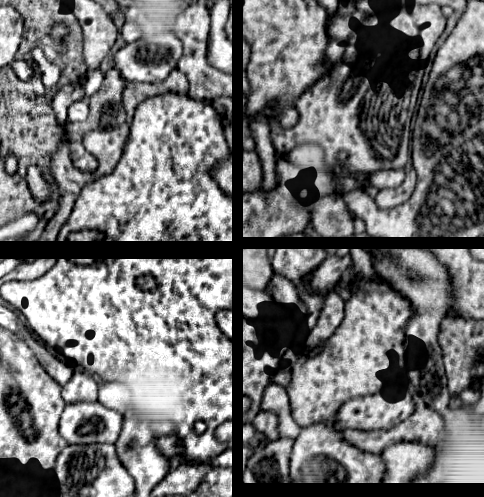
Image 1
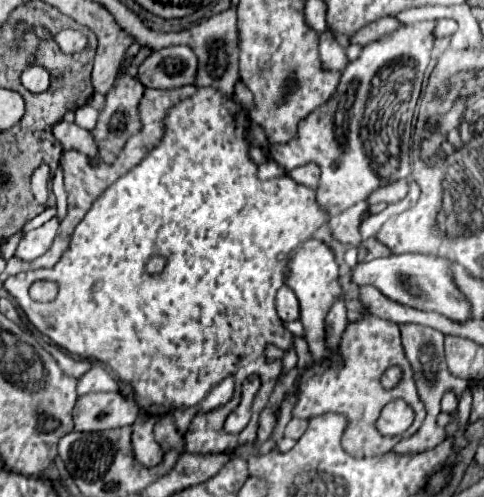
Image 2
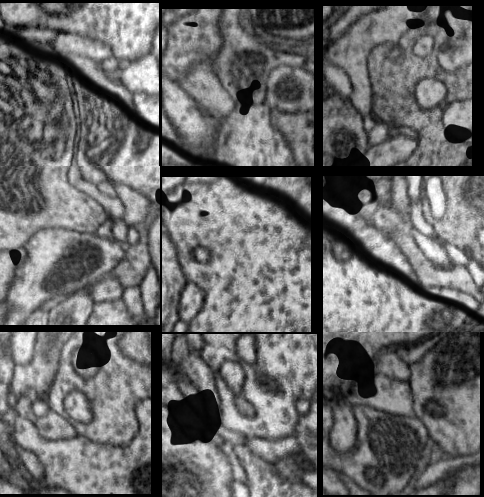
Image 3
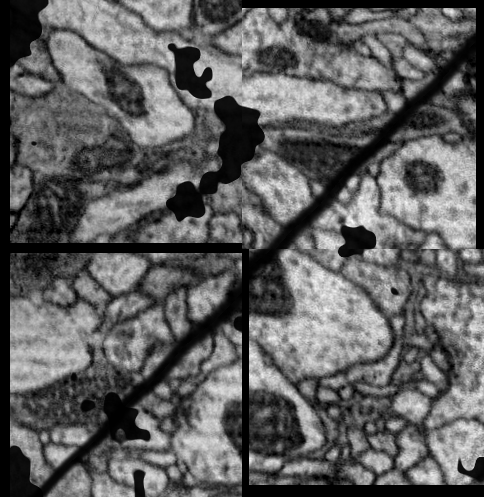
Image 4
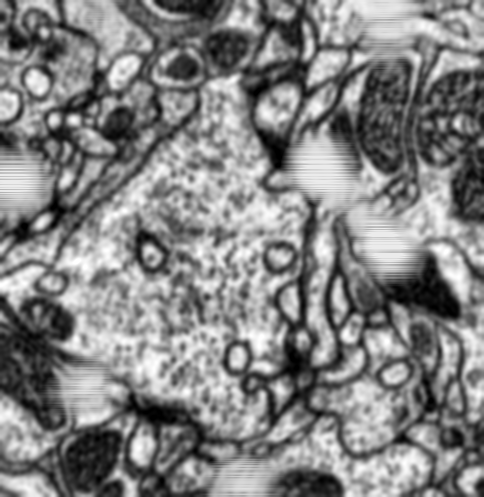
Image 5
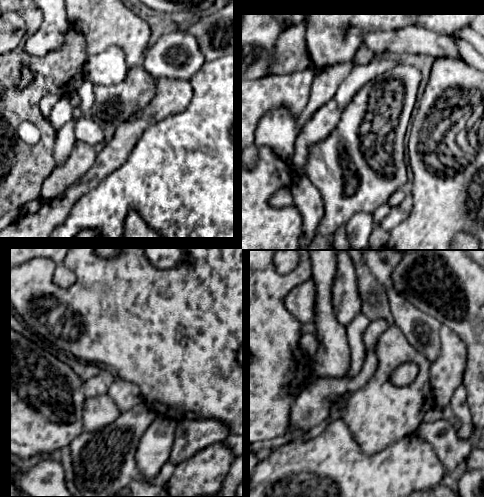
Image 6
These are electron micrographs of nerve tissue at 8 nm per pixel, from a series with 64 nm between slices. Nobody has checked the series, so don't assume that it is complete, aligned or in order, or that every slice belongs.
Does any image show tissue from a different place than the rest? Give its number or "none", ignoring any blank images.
4

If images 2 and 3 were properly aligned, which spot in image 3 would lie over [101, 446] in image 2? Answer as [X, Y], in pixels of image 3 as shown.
[385, 432]

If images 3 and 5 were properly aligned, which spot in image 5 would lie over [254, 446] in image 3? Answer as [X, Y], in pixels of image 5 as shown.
[229, 455]

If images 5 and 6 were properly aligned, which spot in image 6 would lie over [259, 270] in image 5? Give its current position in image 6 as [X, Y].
[266, 272]

